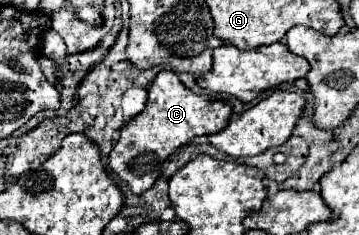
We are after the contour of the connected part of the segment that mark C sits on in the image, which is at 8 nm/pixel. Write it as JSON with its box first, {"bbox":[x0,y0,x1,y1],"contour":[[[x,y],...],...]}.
{"bbox":[110,70,232,194],"contour":[[[162,70],[148,88],[148,104],[144,112],[122,128],[120,140],[110,154],[110,168],[130,184],[134,194],[142,194],[162,176],[162,164],[172,152],[188,144],[194,136],[214,134],[216,130],[226,128],[230,116],[232,104],[198,96],[180,82],[176,72]]]}

